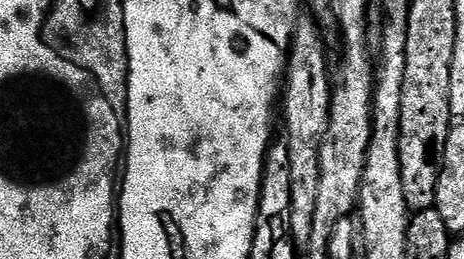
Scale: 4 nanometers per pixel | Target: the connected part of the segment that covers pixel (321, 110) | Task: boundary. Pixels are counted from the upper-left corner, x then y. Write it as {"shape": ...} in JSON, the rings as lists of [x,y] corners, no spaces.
{"shape":[[[299,17],[290,37],[290,53],[286,55],[284,93],[280,98],[280,114],[286,117],[284,141],[290,152],[292,172],[292,236],[295,243],[309,243],[316,216],[316,196],[320,196],[320,148],[330,119],[332,66],[326,63],[323,35],[313,17]]]}

